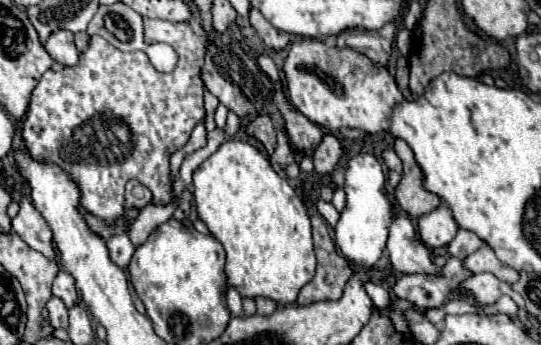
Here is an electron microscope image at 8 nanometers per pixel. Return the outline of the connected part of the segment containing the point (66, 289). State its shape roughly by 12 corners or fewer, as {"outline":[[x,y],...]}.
{"outline":[[58,272],[52,294],[62,298],[68,308],[76,304],[78,292],[74,278]]}

